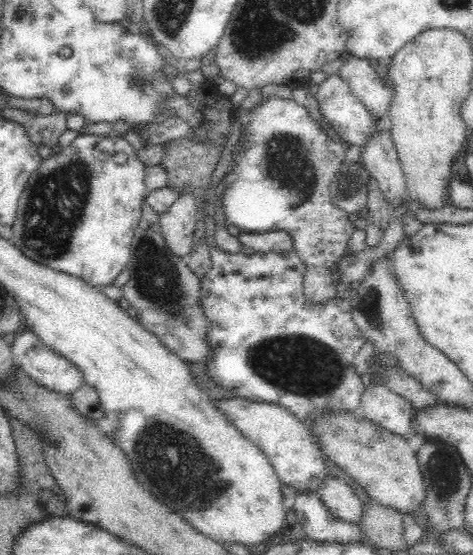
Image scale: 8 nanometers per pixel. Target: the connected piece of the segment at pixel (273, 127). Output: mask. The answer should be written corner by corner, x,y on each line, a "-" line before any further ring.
267,97
262,104
246,112
246,142
236,166
225,176
226,188
221,198
226,223
235,225
243,232
289,232
294,250
307,267
304,275
304,297
315,304
333,301
337,297
337,285
332,281
330,267
342,258
351,234
355,231
347,212
334,206
329,194
332,179
346,162
345,143
335,137
321,122
311,119
308,108
299,105
293,99

